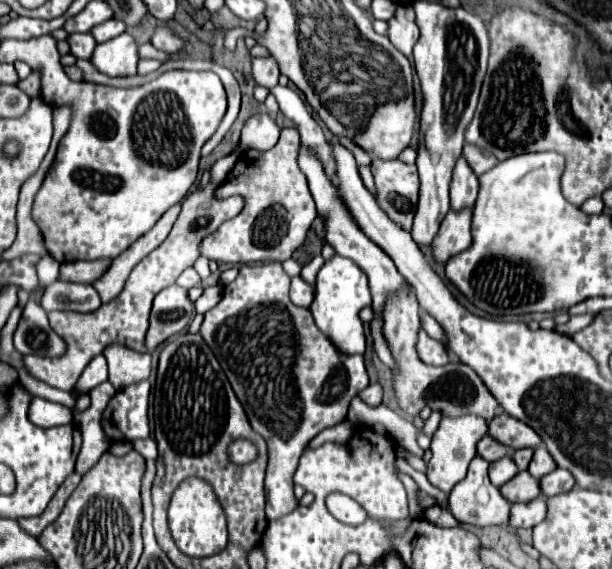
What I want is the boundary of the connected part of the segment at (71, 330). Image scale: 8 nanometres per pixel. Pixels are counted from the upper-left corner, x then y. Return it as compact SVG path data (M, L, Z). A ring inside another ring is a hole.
M208 184L204 190L194 190L192 194L188 194L182 200L182 212L180 212L172 232L164 240L164 244L160 244L160 248L152 250L152 254L148 254L146 258L140 260L140 264L132 270L130 278L126 280L124 290L112 302L102 304L98 310L94 310L90 314L50 312L48 314L50 326L60 338L66 340L68 352L60 358L24 356L26 370L38 380L42 380L54 388L70 392L76 386L76 382L78 382L82 370L88 366L88 362L94 356L102 354L106 346L122 344L136 352L148 352L144 338L146 338L146 330L148 330L148 316L150 316L154 296L162 288L172 286L176 282L176 278L182 274L182 270L194 264L194 260L200 256L198 246L204 236L212 234L222 222L234 218L244 208L242 196L230 196L226 200L216 200L214 190L216 190L216 186Z

